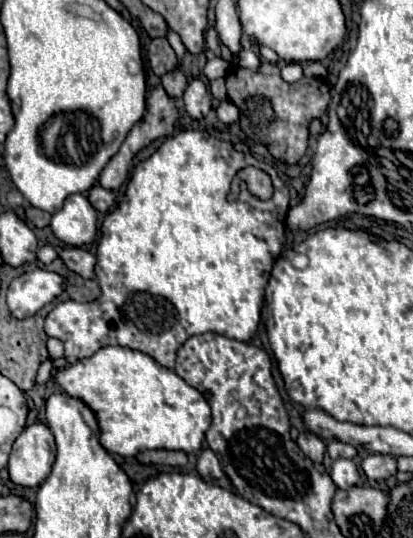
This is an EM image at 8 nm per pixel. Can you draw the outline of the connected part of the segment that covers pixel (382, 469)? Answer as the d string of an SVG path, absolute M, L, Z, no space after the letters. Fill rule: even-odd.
M371 454L361 464L369 480L387 480L397 474L397 460L387 454Z

